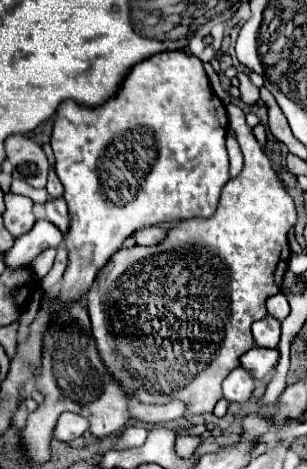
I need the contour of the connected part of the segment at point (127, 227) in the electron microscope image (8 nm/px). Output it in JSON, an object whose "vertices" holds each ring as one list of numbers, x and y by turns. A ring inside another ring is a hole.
{"vertices":[[185,51,157,53,137,63,125,77,119,93,99,107,81,107,75,101,63,101,53,119,51,147,55,153,55,171,65,187,71,227,65,239,69,265,59,291,49,301,49,309,65,307,87,295,97,271,137,229,183,221,193,217,211,217,217,209,219,193,229,177,229,157,225,149,227,111,223,101,211,89,203,63]]}

